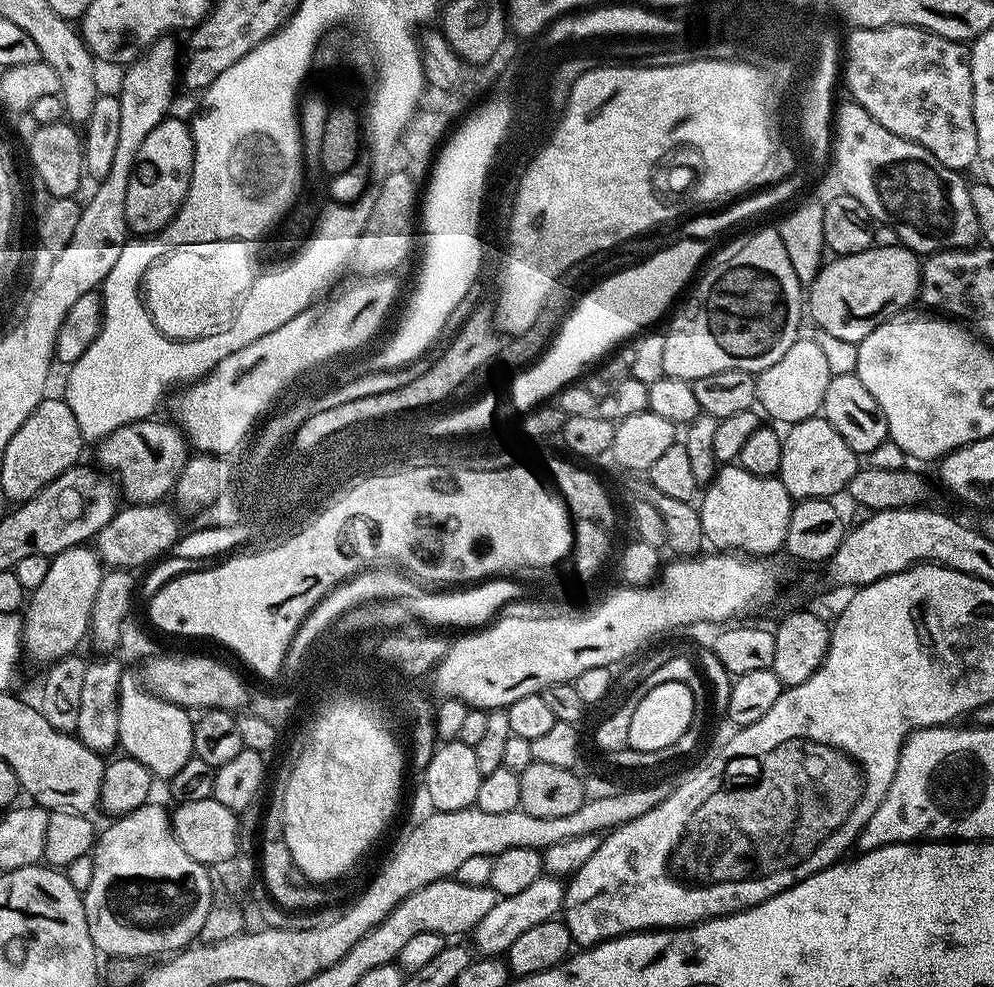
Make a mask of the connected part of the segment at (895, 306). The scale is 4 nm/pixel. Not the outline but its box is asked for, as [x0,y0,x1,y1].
[806,246,922,345]

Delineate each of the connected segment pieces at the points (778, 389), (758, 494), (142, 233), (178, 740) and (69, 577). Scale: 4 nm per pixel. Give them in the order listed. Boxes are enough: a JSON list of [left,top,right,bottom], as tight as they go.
[[756,338,832,426],[698,462,794,558],[126,118,194,238],[118,674,194,778],[22,547,106,666]]

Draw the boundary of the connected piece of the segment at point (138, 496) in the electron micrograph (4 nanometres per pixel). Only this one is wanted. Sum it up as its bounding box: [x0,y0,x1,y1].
[95,418,190,504]

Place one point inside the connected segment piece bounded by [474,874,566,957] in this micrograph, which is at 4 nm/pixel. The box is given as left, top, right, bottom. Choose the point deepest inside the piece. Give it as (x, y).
(544, 900)

